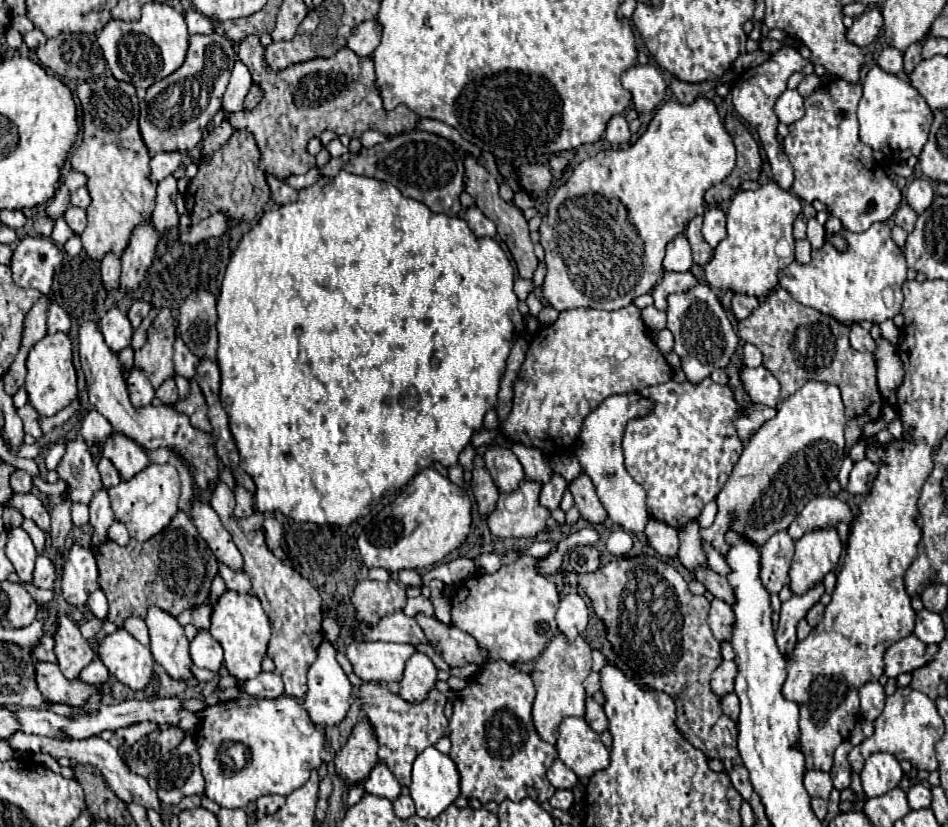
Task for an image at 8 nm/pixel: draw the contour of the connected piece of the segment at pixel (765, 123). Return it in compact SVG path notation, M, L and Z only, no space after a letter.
M781 47L777 53L773 53L759 67L753 67L753 69L747 69L745 73L741 73L739 77L745 77L745 79L737 79L733 83L733 87L731 87L731 97L733 97L735 111L747 123L759 123L757 125L757 133L759 133L761 145L763 145L763 149L765 149L765 153L769 157L769 163L771 163L771 169L773 169L773 177L775 177L777 185L781 189L785 189L785 191L791 189L791 183L793 183L793 167L789 163L787 155L781 151L781 145L779 145L779 139L777 139L779 119L773 113L773 107L775 107L777 97L787 89L787 79L795 71L801 71L805 65L807 65L807 59L803 59L795 47Z

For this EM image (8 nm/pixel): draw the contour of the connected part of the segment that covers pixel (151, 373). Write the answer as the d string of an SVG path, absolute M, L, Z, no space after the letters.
M161 309L157 315L161 327L151 327L147 343L141 351L135 351L135 367L143 369L157 389L165 379L173 377L173 341L175 341L175 319L171 309Z

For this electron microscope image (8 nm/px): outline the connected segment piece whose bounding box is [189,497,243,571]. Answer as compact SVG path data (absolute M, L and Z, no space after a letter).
M195 497L189 509L189 519L197 527L205 543L211 547L219 563L225 563L233 571L243 569L243 557L239 549L235 547L229 531L225 531L225 527L219 521L219 515L213 511L213 507L209 507L209 503L203 503L199 497Z

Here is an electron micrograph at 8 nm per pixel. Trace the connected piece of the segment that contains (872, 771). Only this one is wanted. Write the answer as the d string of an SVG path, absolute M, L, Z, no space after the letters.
M873 753L861 771L861 783L867 797L879 797L895 789L903 779L899 761L891 753Z

